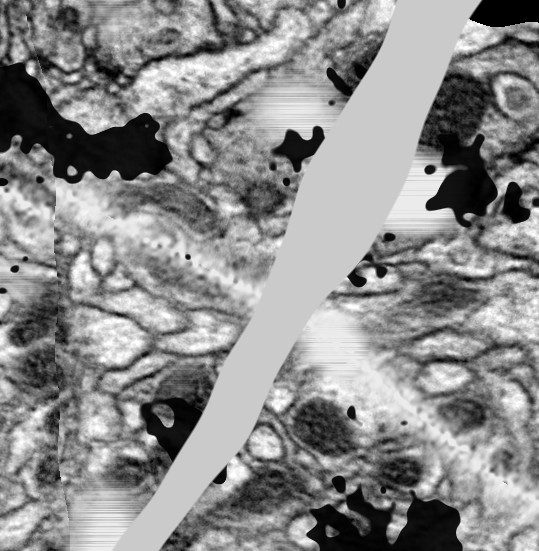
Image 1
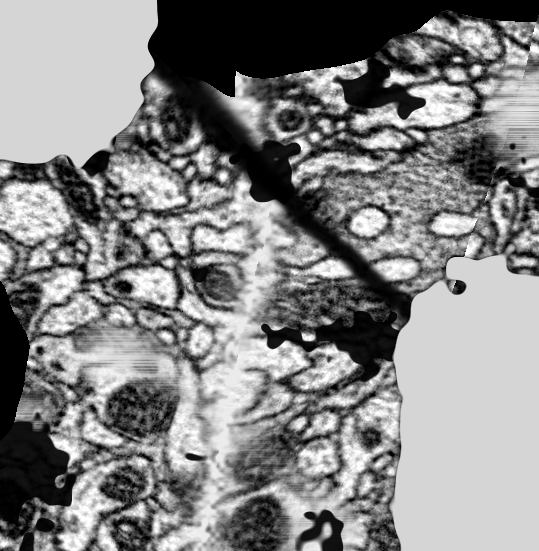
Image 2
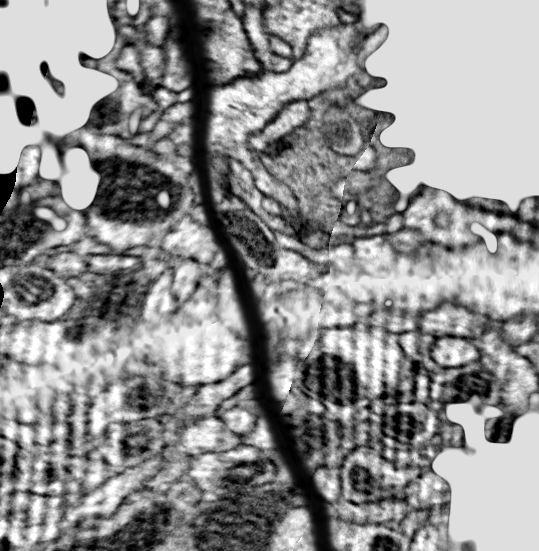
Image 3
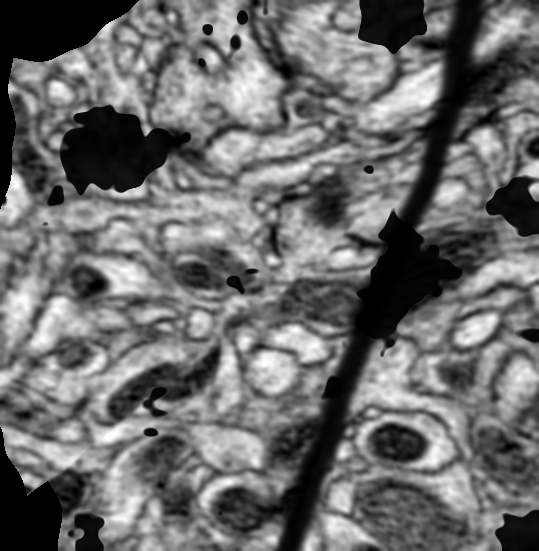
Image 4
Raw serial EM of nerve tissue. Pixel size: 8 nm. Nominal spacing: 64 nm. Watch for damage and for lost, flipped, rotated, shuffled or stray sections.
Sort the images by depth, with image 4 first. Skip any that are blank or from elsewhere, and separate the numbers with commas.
4, 2, 1, 3

